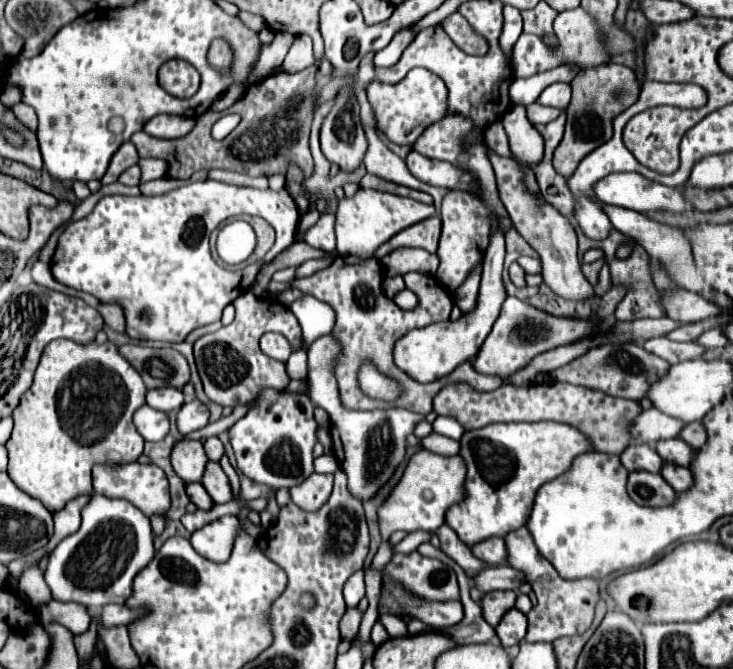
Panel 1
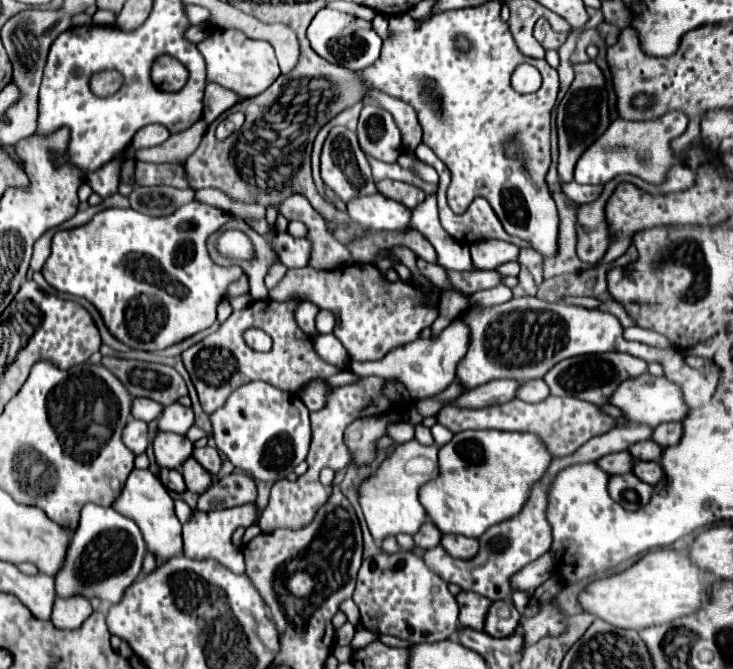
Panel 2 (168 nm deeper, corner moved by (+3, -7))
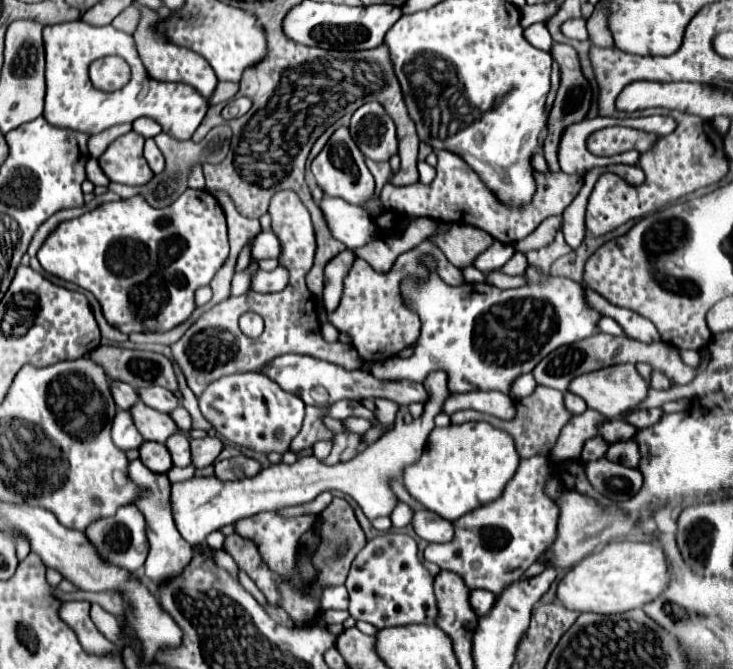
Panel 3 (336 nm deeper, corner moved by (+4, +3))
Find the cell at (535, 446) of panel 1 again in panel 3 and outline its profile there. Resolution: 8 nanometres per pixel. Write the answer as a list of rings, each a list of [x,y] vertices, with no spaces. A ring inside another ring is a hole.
[[[487,422],[451,424],[433,428],[419,460],[405,466],[403,480],[407,492],[427,510],[445,520],[457,520],[461,514],[501,496],[501,490],[519,466],[519,456],[511,436]]]

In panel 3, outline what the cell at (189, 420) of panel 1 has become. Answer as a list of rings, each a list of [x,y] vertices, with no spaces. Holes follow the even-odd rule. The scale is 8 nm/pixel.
[[[151,386],[151,388],[137,388],[137,396],[143,404],[147,404],[149,408],[155,408],[159,412],[165,412],[169,414],[177,404],[179,400],[165,388],[159,388],[159,386]]]

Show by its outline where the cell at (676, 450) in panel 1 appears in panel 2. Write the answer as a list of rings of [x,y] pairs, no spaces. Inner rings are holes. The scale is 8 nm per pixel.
[[[654,440],[638,442],[638,444],[634,444],[634,448],[630,448],[630,454],[636,460],[652,460],[652,462],[658,462],[660,456],[662,456],[662,452],[664,452],[664,448],[660,444],[656,444]]]

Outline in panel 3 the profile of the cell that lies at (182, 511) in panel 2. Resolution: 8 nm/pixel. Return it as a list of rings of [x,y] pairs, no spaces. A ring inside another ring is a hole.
[[[171,466],[171,470],[167,472],[167,478],[169,478],[171,482],[183,482],[183,480],[193,478],[193,474],[195,474],[195,468],[193,468],[193,466],[185,466],[185,468]]]

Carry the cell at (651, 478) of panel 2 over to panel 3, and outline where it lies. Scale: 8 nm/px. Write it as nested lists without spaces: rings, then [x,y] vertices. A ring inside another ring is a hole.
[[[633,440],[609,444],[609,450],[605,452],[605,458],[611,460],[611,462],[617,462],[617,464],[623,464],[627,468],[637,468],[639,460],[641,460],[637,444]]]

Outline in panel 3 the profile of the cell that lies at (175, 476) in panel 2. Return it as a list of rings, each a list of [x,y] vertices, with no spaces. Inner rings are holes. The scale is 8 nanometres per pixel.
[[[143,442],[139,446],[139,458],[149,470],[161,472],[161,474],[173,466],[171,454],[167,452],[165,444],[159,444],[159,442]]]

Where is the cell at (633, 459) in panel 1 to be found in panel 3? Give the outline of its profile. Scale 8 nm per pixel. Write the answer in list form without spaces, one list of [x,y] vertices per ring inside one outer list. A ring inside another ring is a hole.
[[[599,436],[589,438],[589,440],[585,442],[583,450],[581,450],[581,460],[583,460],[583,462],[591,462],[591,460],[603,458],[607,446],[609,446],[609,444],[607,444],[603,438],[599,438]]]

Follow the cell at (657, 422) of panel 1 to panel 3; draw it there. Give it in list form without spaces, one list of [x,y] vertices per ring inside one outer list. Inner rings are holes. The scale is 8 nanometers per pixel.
[[[547,456],[521,460],[517,472],[505,484],[503,494],[493,502],[475,508],[473,522],[467,522],[465,518],[461,522],[455,520],[453,540],[445,544],[429,544],[425,548],[425,560],[459,574],[471,590],[481,588],[498,595],[509,582],[519,580],[557,538],[559,506],[543,492],[549,474],[551,466]]]

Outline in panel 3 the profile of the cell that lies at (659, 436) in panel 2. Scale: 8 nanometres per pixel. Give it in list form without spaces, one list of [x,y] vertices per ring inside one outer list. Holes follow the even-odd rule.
[[[649,408],[649,410],[633,410],[633,412],[627,412],[625,414],[625,422],[629,422],[631,426],[635,428],[645,428],[645,426],[651,426],[653,422],[657,422],[661,418],[661,410],[659,408]]]

